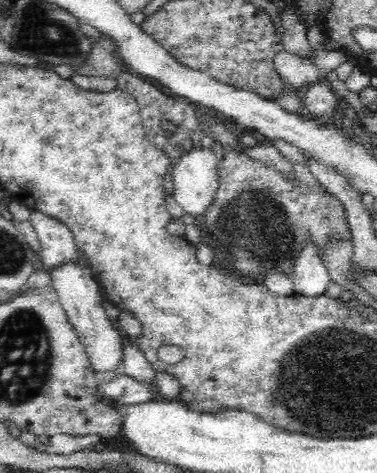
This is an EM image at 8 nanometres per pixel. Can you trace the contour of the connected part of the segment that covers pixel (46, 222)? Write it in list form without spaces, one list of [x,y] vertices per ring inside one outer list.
[[[32,212],[28,218],[41,245],[39,263],[42,268],[61,265],[83,264],[79,258],[79,249],[73,240],[71,231],[59,221],[38,212]]]

